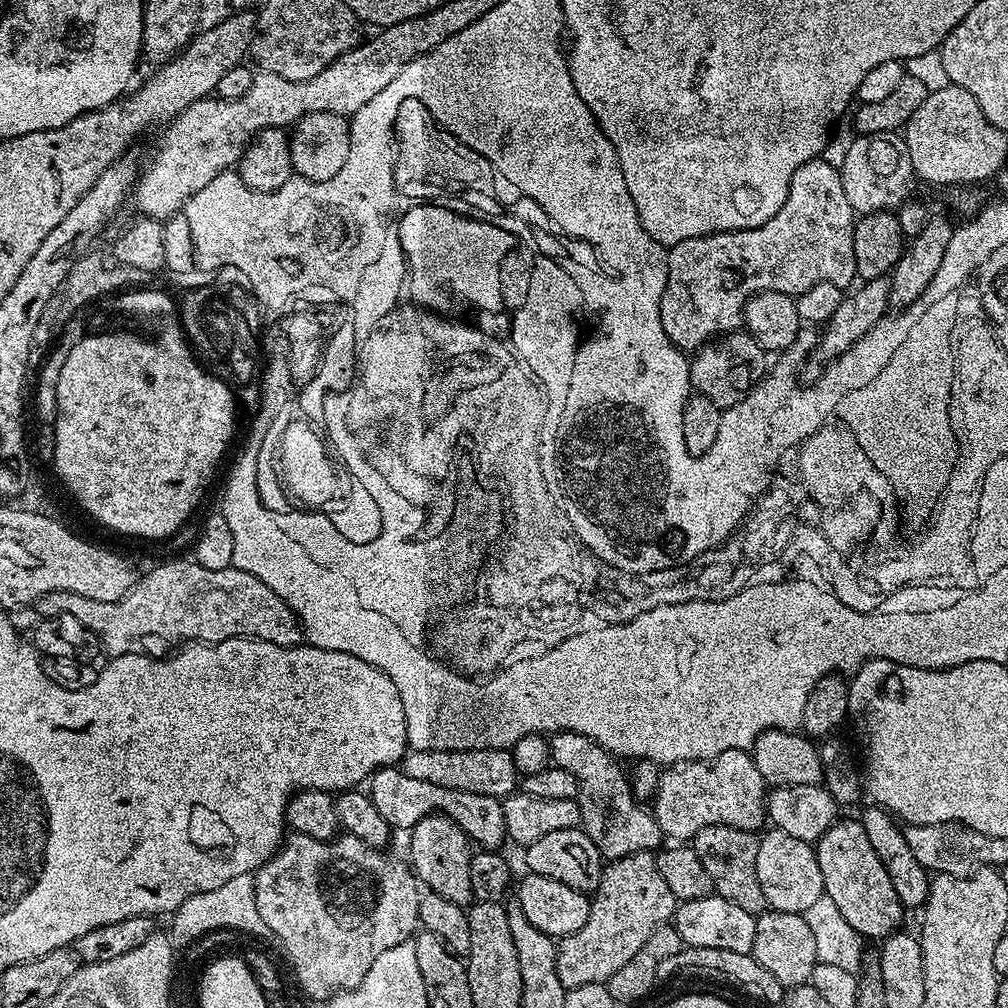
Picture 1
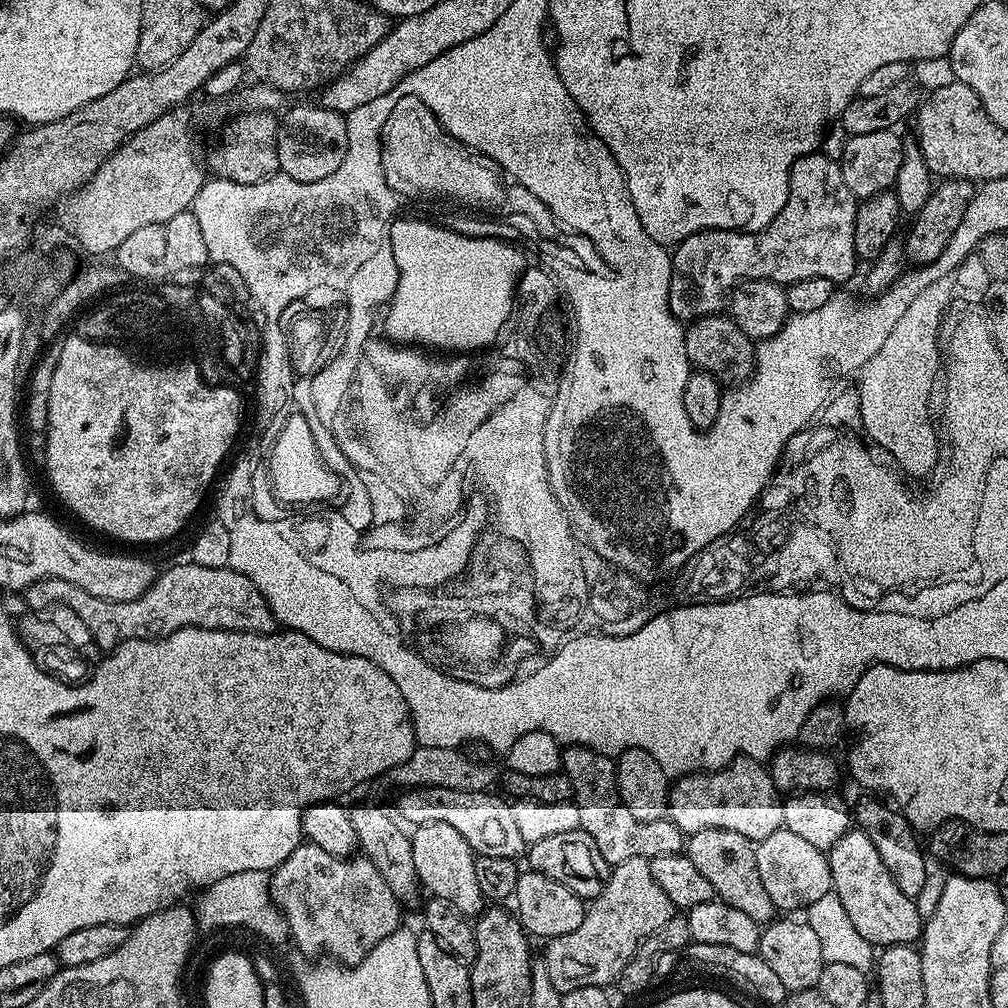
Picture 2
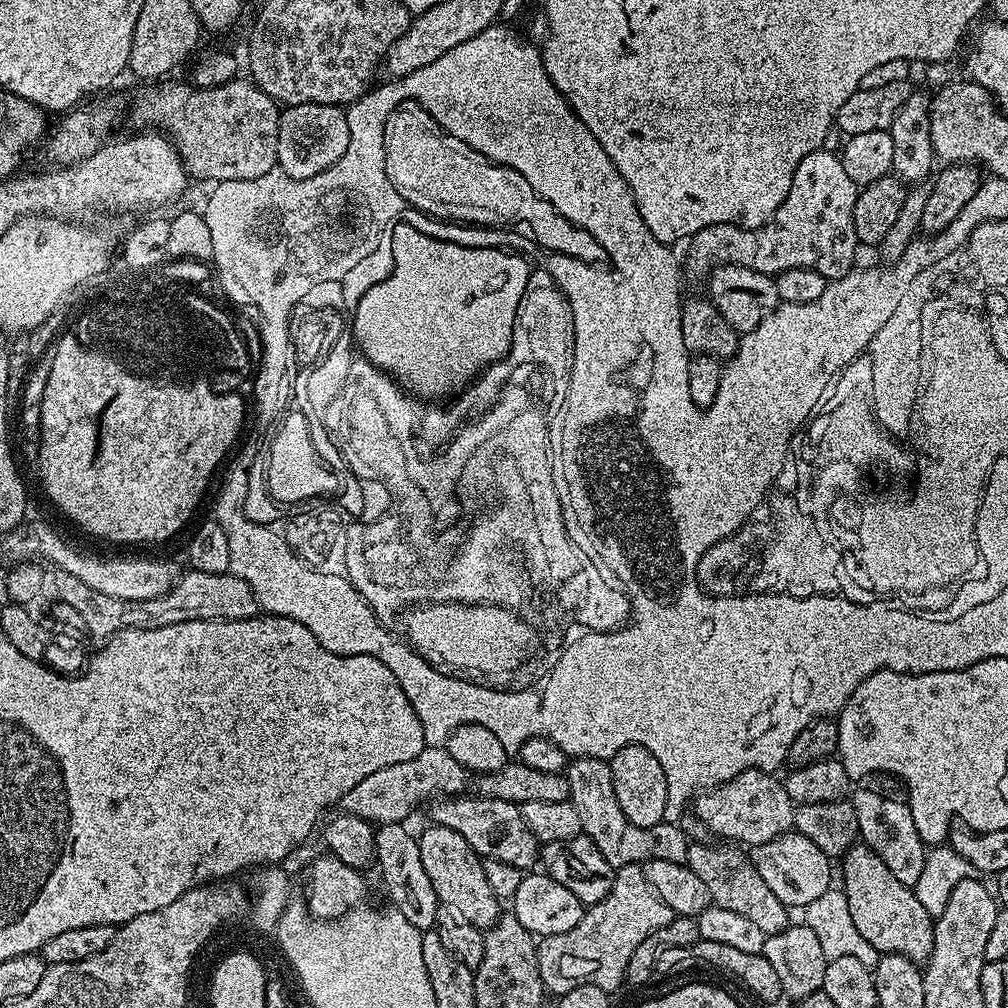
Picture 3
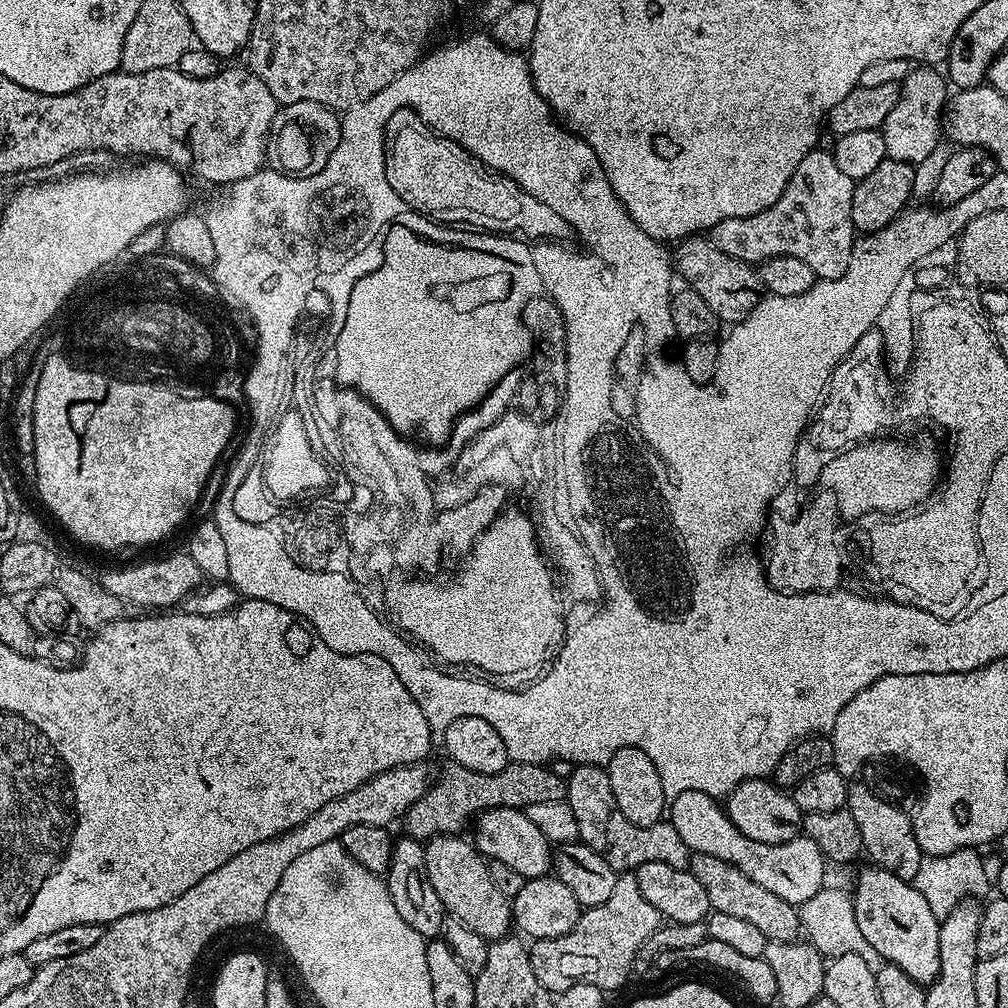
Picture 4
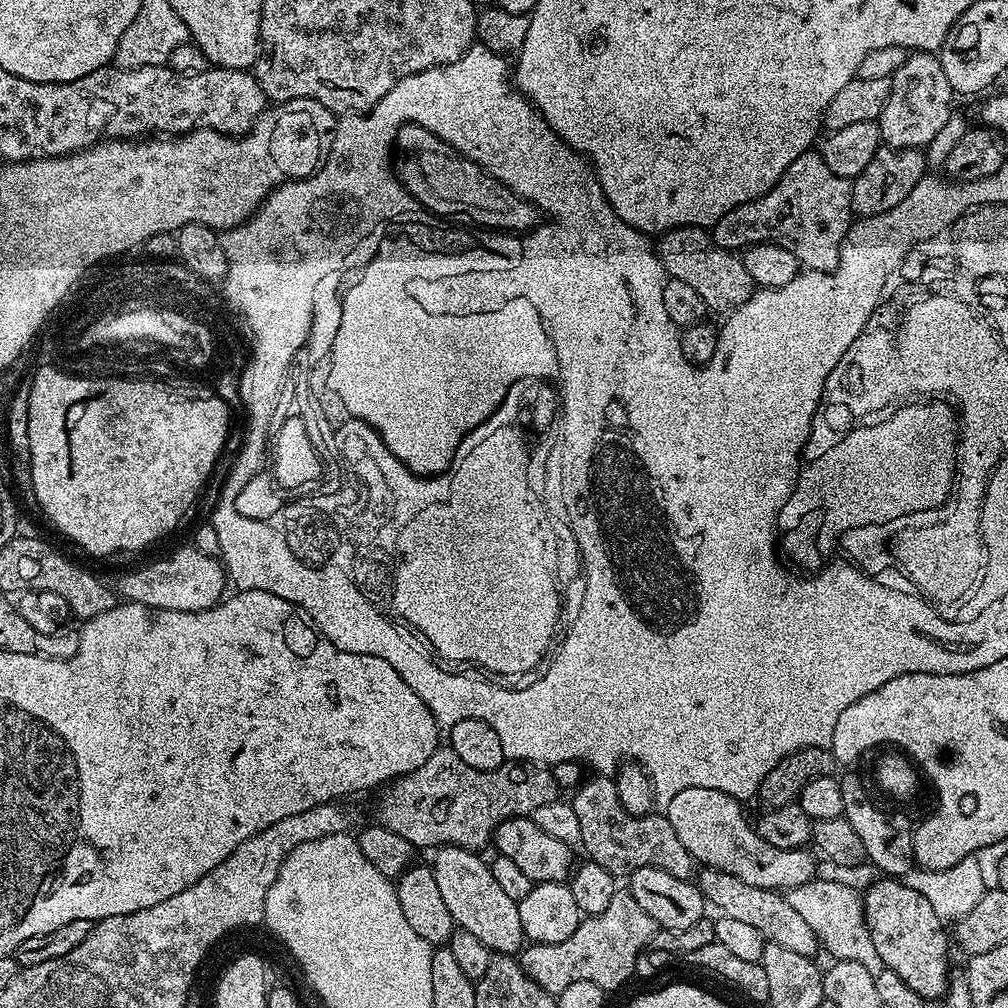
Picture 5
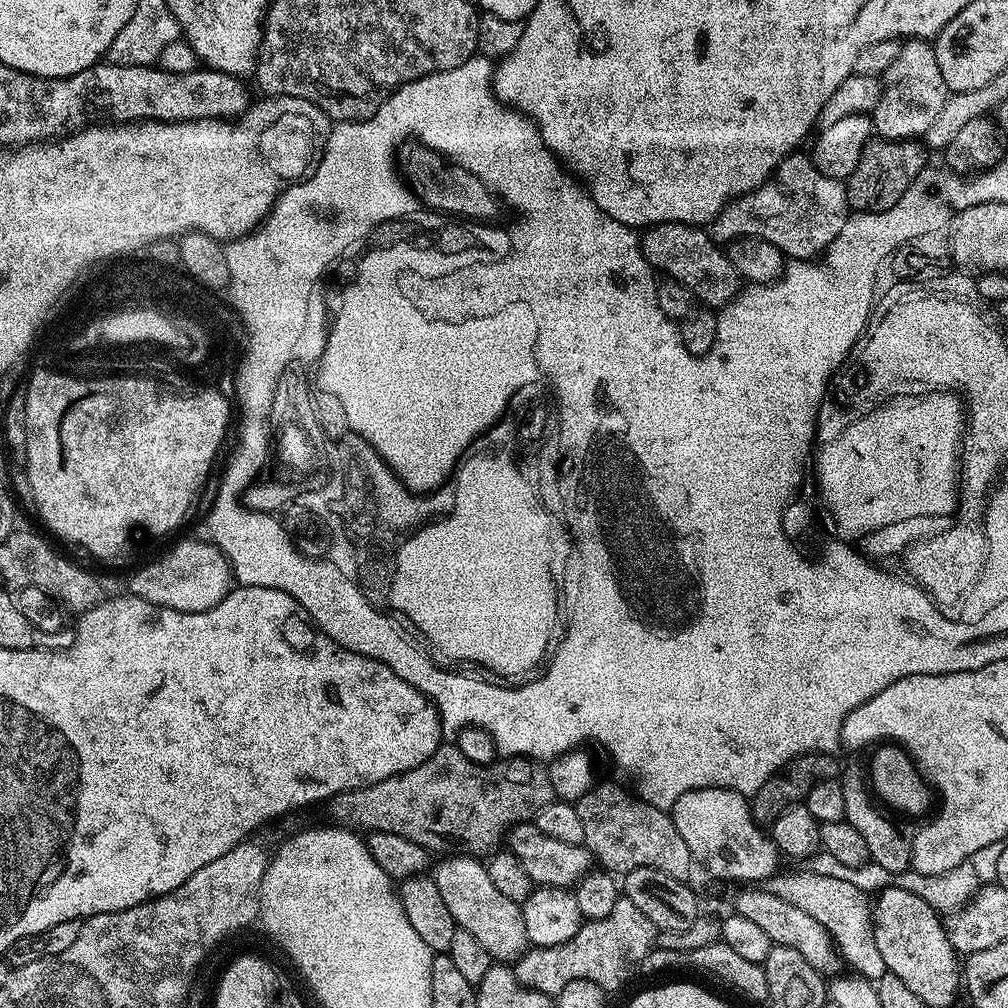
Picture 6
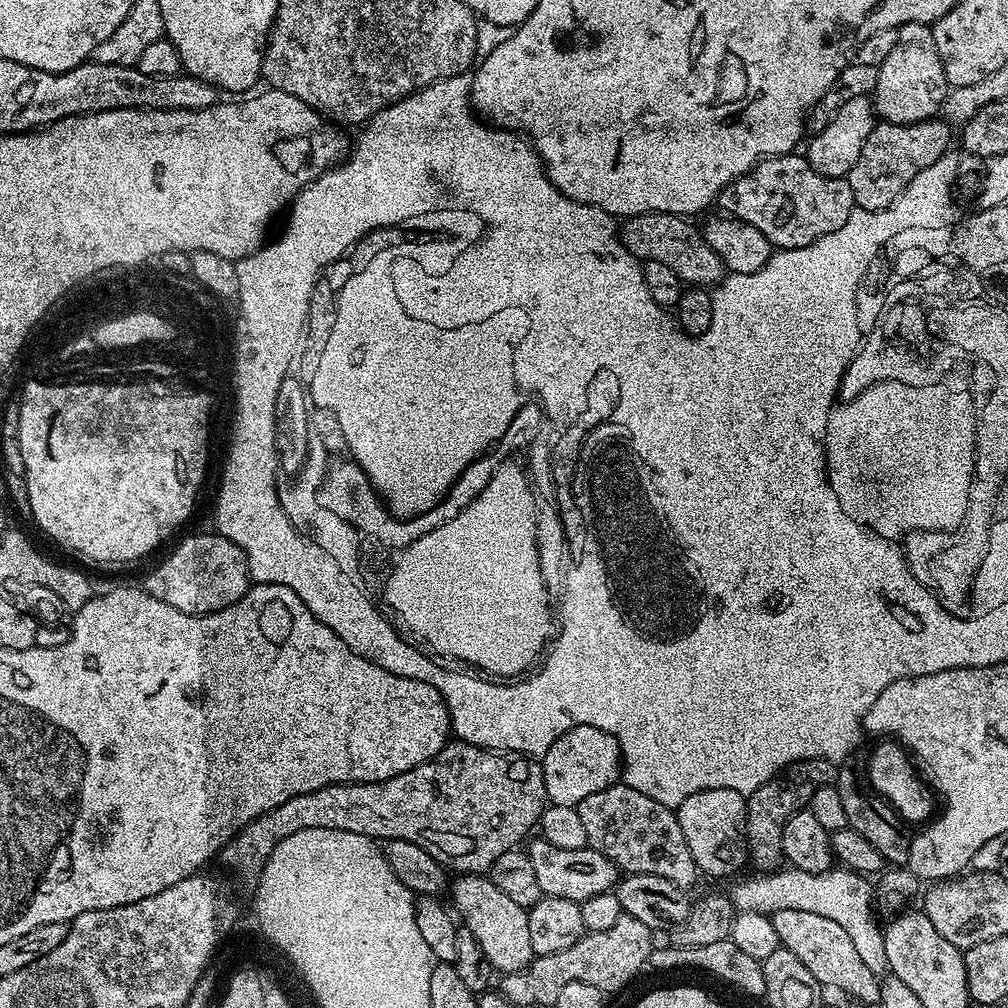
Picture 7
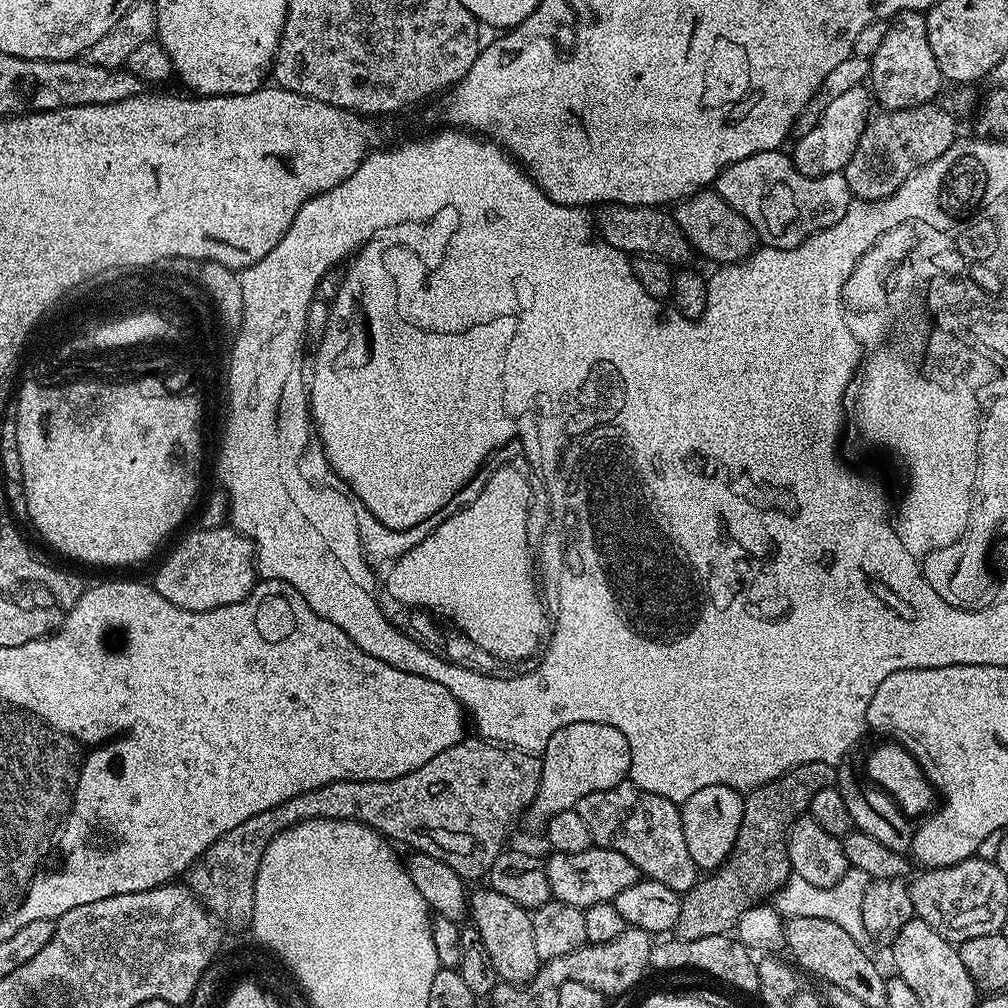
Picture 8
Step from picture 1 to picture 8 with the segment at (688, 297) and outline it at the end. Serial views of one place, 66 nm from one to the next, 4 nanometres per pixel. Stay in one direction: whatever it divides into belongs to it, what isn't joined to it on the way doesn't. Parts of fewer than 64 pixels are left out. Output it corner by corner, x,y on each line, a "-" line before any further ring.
787,151
759,152
726,166
716,179
714,191
750,222
757,237
770,248
793,248
823,228
834,226
846,214
853,194
839,172
807,176
792,165

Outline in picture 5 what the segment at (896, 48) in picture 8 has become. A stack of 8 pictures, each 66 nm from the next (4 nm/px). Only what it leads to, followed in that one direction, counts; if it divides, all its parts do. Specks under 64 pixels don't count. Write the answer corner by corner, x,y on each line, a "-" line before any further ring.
913,51
890,79
890,96
878,121
881,141
890,148
923,149
954,112
954,93
950,82
946,82
940,57
934,52

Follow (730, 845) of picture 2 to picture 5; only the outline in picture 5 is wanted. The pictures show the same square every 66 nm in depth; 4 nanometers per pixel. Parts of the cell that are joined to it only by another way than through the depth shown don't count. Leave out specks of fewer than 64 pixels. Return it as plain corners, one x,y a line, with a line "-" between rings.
701,867
698,887
709,905
712,904
721,916
738,918
742,922
754,926
758,934
762,934
765,942
786,946
786,950
795,950
803,956
815,957
818,952
818,941
809,923
797,914
794,906
790,906
787,895
771,888
755,888
750,882
742,882
742,878
734,878
734,874
726,874
722,870

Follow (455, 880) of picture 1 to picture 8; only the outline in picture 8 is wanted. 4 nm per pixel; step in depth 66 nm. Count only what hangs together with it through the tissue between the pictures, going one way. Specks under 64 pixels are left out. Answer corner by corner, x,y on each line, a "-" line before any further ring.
483,886
470,896
470,920
482,934
482,942
490,958
494,961
494,970
501,981
509,984
525,984
534,974
538,974
541,960
538,949
534,947
534,926
532,912
510,902
506,894
498,894
491,886

